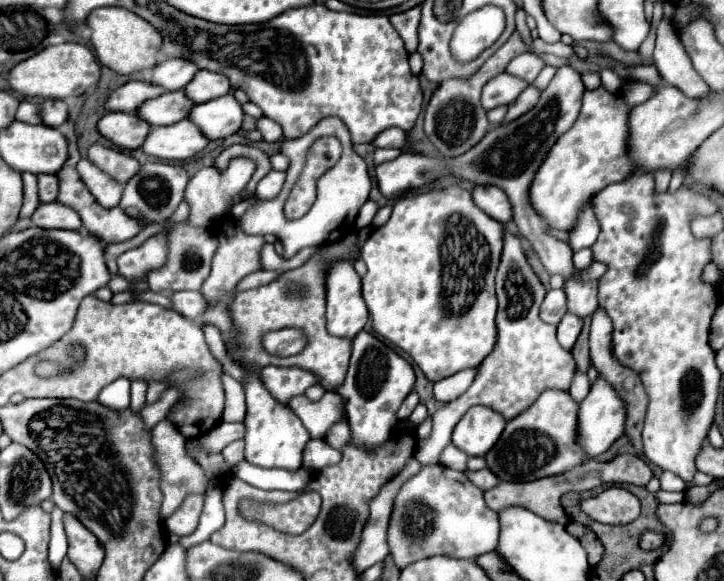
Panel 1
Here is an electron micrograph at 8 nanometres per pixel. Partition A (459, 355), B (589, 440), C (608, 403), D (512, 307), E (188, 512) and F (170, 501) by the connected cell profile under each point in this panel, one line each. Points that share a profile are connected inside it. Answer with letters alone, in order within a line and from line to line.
A
B C
D
E
F

